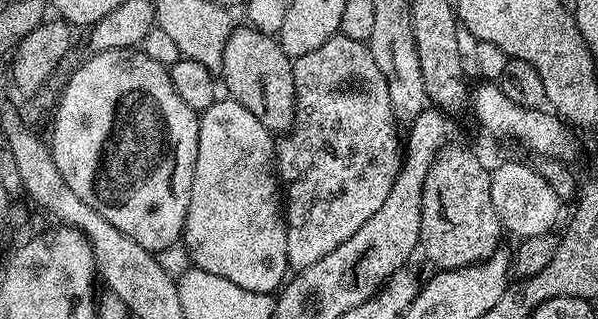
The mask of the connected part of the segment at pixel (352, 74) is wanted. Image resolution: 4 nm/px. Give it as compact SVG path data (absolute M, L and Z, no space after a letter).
M336 35L321 43L317 51L309 51L309 55L294 58L291 62L291 70L295 84L295 121L286 136L274 146L274 162L278 183L281 186L281 197L285 202L287 264L292 270L298 271L317 263L317 259L325 259L329 251L337 251L337 247L341 247L345 239L352 237L363 226L365 219L373 216L380 209L381 203L389 199L389 191L393 187L397 166L401 161L401 133L399 137L401 129L393 115L393 107L389 103L389 87L385 83L385 75L381 75L381 67L377 67L377 59L373 59L370 44Z

